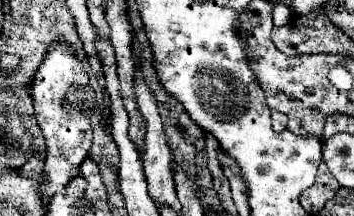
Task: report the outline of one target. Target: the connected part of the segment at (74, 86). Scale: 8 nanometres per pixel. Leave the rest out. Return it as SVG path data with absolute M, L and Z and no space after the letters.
M55 42L55 46L51 46L51 50L45 54L45 62L35 72L31 96L35 104L35 116L47 144L45 180L39 186L39 192L49 200L57 192L63 192L67 182L79 174L79 166L91 150L91 116L95 114L95 90L89 86L89 74L83 62L77 58L77 52L71 50L71 46L65 42Z

